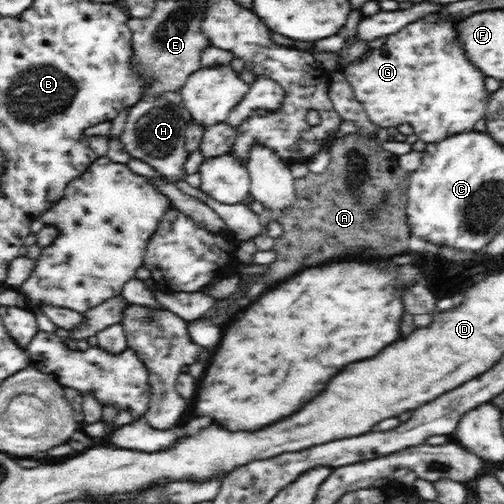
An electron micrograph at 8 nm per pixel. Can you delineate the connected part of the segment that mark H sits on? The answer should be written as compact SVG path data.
M162 98L154 101L142 99L131 108L124 132L119 138L124 145L124 151L130 154L131 158L149 164L162 177L174 181L184 180L187 177L184 169L189 155L184 147L187 142L185 136L187 123L181 116L179 111L181 108L184 108L183 102L175 105Z

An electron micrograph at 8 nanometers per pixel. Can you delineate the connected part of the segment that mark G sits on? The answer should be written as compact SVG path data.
M440 13L426 14L407 24L400 32L385 37L380 48L364 53L342 68L356 99L374 125L388 129L408 123L422 142L437 143L473 130L476 122L486 115L489 92L484 87L484 79L487 76L468 61L468 55L458 39L456 24L456 20L446 19Z

